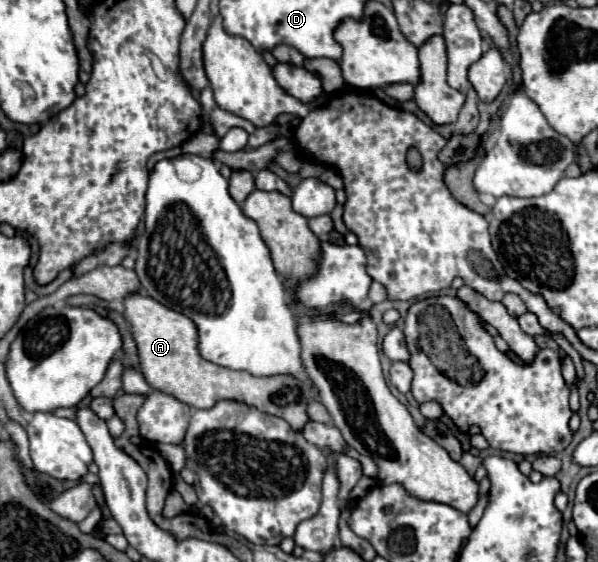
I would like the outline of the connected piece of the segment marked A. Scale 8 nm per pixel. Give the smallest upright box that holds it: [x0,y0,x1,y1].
[124,293,314,431]

